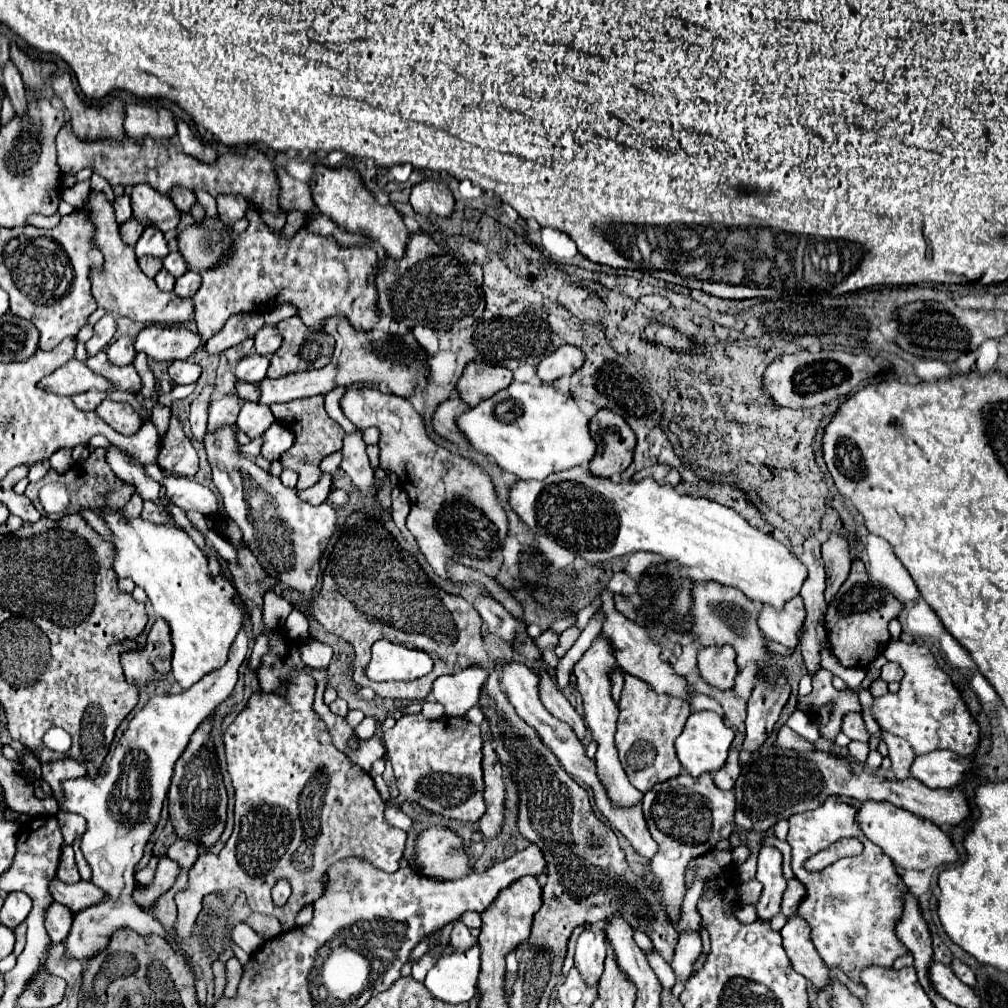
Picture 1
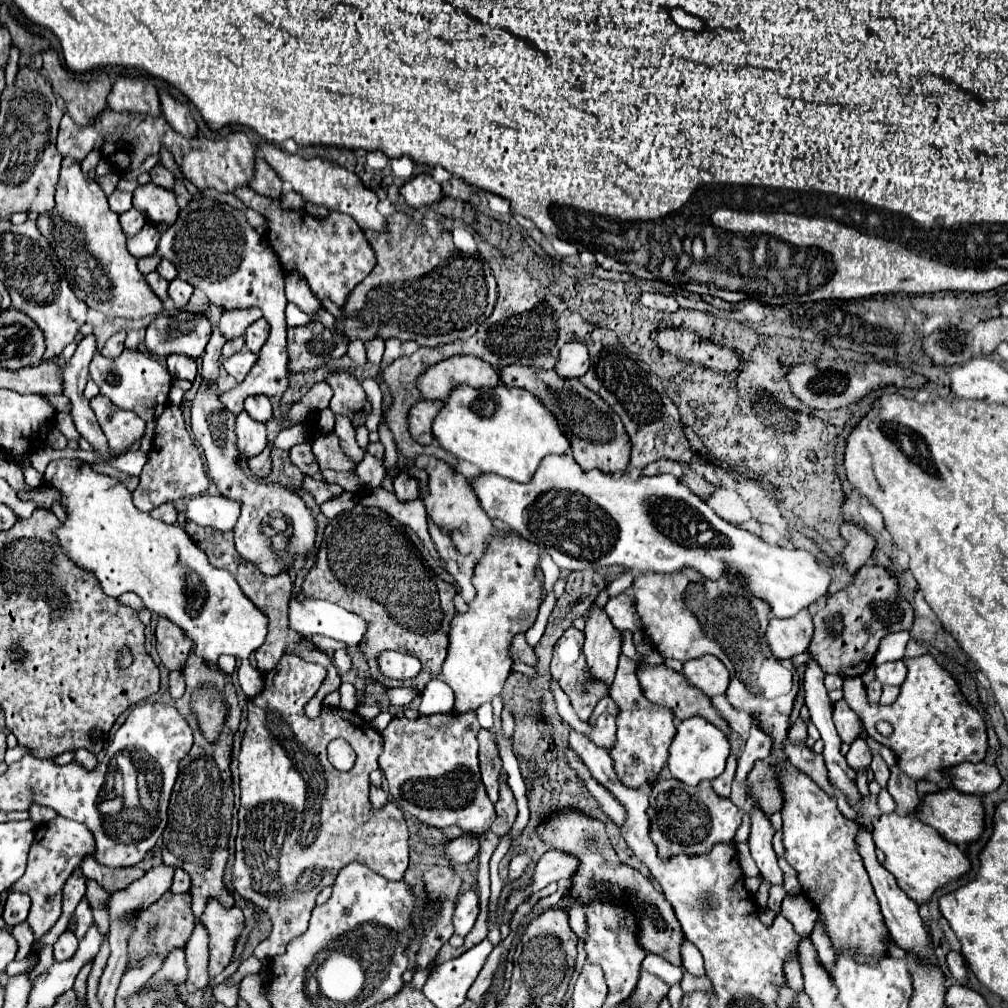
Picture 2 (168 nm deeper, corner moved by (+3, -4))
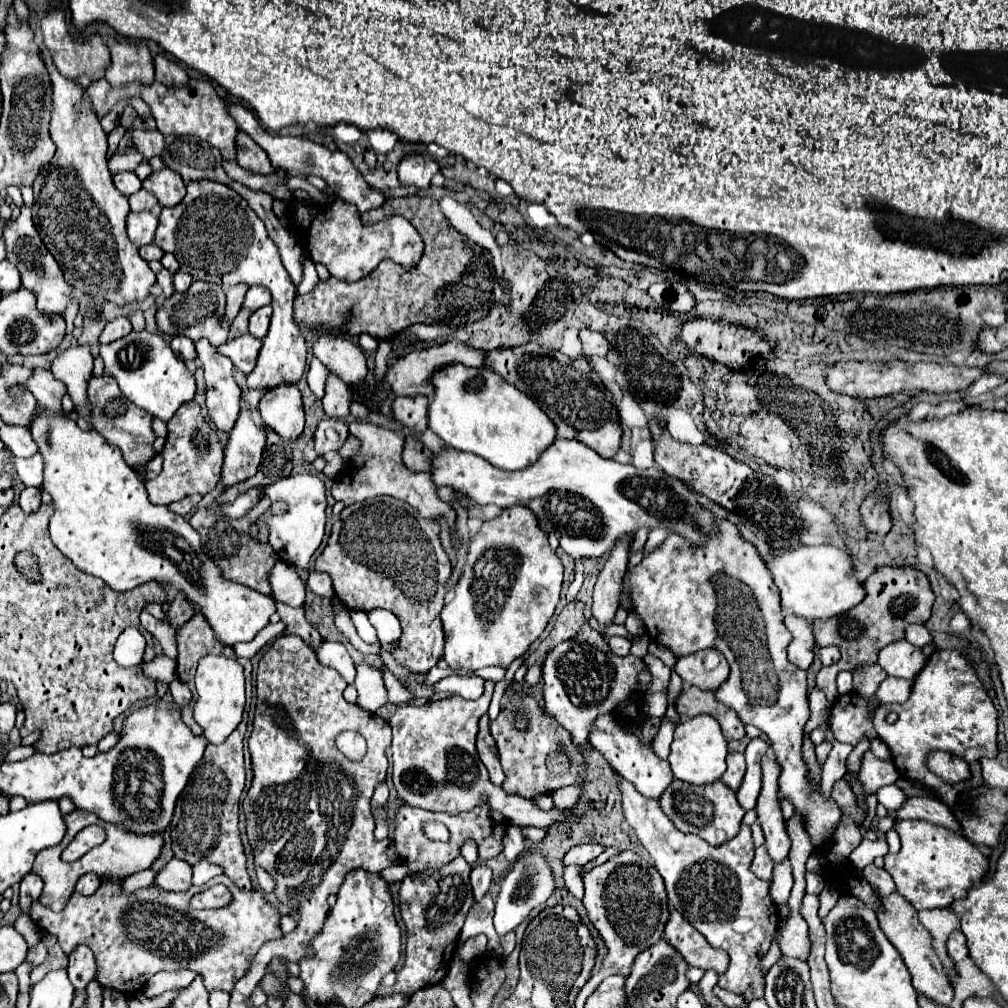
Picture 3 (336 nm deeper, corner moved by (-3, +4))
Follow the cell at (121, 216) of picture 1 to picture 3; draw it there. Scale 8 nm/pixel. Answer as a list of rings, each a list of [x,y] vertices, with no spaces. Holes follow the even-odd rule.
[[[122,171],[122,173],[114,175],[114,185],[116,185],[116,189],[120,193],[132,195],[132,193],[136,193],[142,187],[142,181],[136,177],[134,171]]]

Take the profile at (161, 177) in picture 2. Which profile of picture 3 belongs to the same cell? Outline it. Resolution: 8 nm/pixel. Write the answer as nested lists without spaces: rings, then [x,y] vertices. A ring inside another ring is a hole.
[[[150,129],[150,131],[134,131],[134,145],[136,149],[146,157],[154,157],[160,155],[164,149],[164,137],[158,129]]]

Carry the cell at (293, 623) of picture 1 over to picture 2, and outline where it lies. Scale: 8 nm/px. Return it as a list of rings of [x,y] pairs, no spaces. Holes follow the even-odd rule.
[[[290,599],[290,627],[304,637],[318,633],[348,645],[358,645],[366,633],[366,623],[358,615],[318,599]]]

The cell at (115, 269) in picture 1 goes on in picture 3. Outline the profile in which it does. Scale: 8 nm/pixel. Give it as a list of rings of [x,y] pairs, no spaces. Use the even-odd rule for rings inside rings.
[[[42,53],[44,65],[48,69],[50,81],[52,81],[52,119],[50,119],[50,135],[52,141],[56,143],[56,155],[40,171],[36,177],[34,187],[34,203],[32,203],[32,219],[40,231],[40,237],[46,237],[44,247],[52,251],[54,259],[60,263],[60,269],[64,273],[64,279],[70,287],[76,287],[78,293],[88,293],[88,295],[100,295],[106,301],[112,301],[116,305],[124,305],[130,301],[140,301],[148,295],[150,285],[154,285],[154,275],[148,263],[138,255],[138,249],[130,243],[126,235],[126,217],[128,217],[128,197],[120,195],[120,191],[112,183],[112,173],[108,169],[108,143],[106,143],[106,133],[102,131],[102,125],[92,109],[90,99],[84,95],[84,89],[78,81],[62,77],[48,53]],[[78,227],[106,227],[106,243],[86,243],[88,235],[102,235],[98,229],[78,229]]]

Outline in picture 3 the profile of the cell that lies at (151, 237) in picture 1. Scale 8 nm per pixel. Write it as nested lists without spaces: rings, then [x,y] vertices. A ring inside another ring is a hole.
[[[130,211],[126,217],[126,227],[128,227],[128,237],[136,247],[144,247],[152,243],[158,219],[150,211]]]

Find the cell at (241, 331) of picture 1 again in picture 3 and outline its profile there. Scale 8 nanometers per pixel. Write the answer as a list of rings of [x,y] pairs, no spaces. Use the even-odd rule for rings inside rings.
[[[250,287],[246,293],[246,299],[244,299],[244,307],[248,307],[250,311],[256,311],[256,309],[268,305],[270,299],[272,297],[266,287]]]

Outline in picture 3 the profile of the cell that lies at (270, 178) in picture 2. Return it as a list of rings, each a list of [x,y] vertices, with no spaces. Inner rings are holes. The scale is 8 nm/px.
[[[238,131],[236,135],[236,161],[242,167],[252,169],[254,173],[260,173],[260,175],[270,175],[274,171],[264,149],[258,147],[258,143],[252,141],[244,131]]]

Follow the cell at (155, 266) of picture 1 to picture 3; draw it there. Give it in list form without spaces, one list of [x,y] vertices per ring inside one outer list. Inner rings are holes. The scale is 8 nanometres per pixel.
[[[148,243],[148,245],[144,245],[142,249],[140,249],[140,255],[146,259],[146,261],[160,261],[162,257],[164,257],[164,251],[158,247],[158,245],[154,245],[154,243]]]

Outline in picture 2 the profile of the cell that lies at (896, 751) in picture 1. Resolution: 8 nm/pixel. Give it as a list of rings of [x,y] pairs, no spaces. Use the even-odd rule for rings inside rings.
[[[898,765],[890,767],[890,781],[888,791],[896,801],[896,813],[898,815],[910,815],[918,805],[918,793],[916,793],[916,779],[910,779]]]

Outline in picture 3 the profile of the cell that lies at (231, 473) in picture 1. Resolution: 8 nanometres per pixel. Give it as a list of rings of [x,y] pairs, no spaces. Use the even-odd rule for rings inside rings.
[[[208,339],[196,341],[196,355],[202,361],[204,377],[206,377],[206,405],[208,413],[218,427],[218,431],[230,433],[240,413],[240,393],[242,389],[236,385],[232,377],[234,365],[228,357],[220,355],[216,347],[210,345]]]

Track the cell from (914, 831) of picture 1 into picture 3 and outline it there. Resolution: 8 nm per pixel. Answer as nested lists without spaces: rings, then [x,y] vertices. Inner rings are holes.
[[[898,821],[894,827],[900,835],[900,851],[884,857],[884,869],[892,875],[896,891],[906,897],[916,911],[944,909],[956,899],[964,899],[968,889],[988,871],[988,859],[964,835],[926,821]]]

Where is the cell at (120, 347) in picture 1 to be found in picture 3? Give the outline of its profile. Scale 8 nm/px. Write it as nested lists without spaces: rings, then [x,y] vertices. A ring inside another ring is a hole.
[[[116,317],[116,319],[106,323],[106,327],[104,327],[102,335],[100,335],[100,343],[112,343],[112,341],[128,335],[130,331],[132,331],[130,321],[126,317]]]

